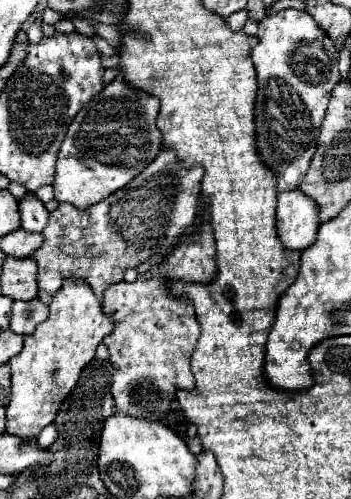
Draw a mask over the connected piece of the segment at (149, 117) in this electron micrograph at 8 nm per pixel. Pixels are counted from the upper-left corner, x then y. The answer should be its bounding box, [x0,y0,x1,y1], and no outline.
[52,76,162,210]

